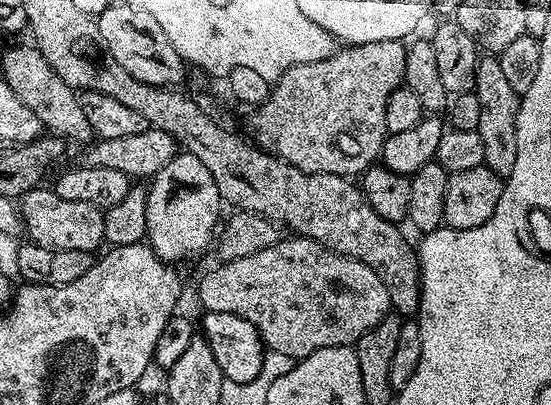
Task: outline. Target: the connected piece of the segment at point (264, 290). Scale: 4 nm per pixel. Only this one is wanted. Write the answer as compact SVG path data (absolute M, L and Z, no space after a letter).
M283 237L278 243L269 245L269 249L249 253L249 257L228 263L220 262L218 266L205 272L199 283L202 310L240 315L259 330L264 344L277 353L303 351L312 355L317 349L352 346L366 331L373 329L373 325L380 323L393 307L391 291L369 265L330 251L312 239Z

